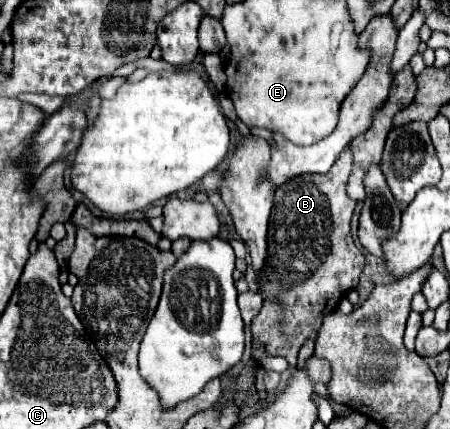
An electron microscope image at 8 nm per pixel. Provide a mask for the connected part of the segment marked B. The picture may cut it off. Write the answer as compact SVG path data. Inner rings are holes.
M345 147L337 163L325 175L297 175L275 189L273 211L269 221L269 267L265 269L265 283L263 283L263 275L259 277L259 285L261 285L259 293L263 295L263 309L253 319L251 331L271 355L285 357L289 361L289 367L297 365L297 353L301 345L307 339L311 341L317 339L321 319L327 313L335 311L339 301L359 285L359 277L365 267L365 257L361 249L355 245L351 235L351 217L357 207L357 201L353 201L347 195L347 181L349 181L351 169L353 169L353 151L351 147ZM271 297L277 297L281 299L281 303L285 303L285 323L281 331L273 327L273 319L277 319L277 311L269 307Z

